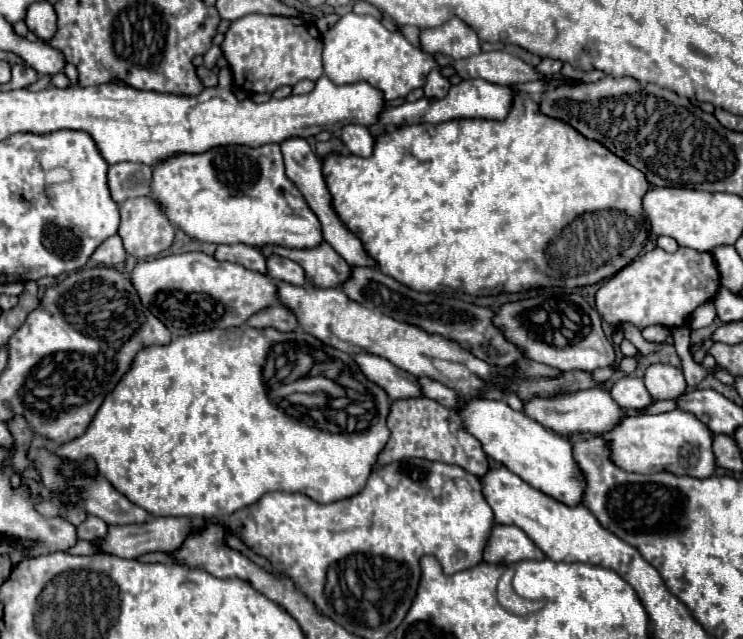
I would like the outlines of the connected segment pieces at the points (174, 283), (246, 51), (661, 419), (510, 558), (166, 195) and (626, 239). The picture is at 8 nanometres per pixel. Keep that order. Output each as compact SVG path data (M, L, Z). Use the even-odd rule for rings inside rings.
M186 252L158 260L138 262L132 284L142 304L172 332L174 338L210 328L244 326L250 316L278 302L274 280L262 272L250 272L240 264L220 262L204 252Z
M248 14L230 24L220 48L230 64L234 84L250 94L274 92L280 86L294 86L304 78L318 80L324 74L322 34L310 20Z
M672 410L666 414L656 414L656 416L626 416L616 430L602 434L610 442L610 458L614 464L618 464L626 472L640 472L640 474L656 474L656 472L674 472L678 476L694 476L698 480L708 478L714 474L716 464L714 464L714 450L712 450L712 432L702 424L692 412L682 412Z
M496 524L484 548L484 562L514 564L520 560L542 560L544 552L518 528Z
M278 144L260 148L226 146L212 148L206 154L178 154L154 168L152 194L162 204L168 220L188 236L214 244L246 244L264 248L266 244L286 244L286 248L314 248L322 240L322 226L310 210L300 190L286 178L282 152Z
M526 94L514 96L512 108L510 108L506 120L472 120L470 118L470 120L448 120L442 124L402 126L402 128L396 128L392 134L388 132L388 134L380 136L376 140L374 154L370 158L360 158L354 154L348 154L348 156L330 154L322 164L322 174L324 174L328 190L332 194L332 206L336 210L336 214L346 224L346 228L350 228L350 232L354 232L362 240L366 252L376 260L380 272L392 276L400 284L406 284L408 288L414 288L418 292L432 292L432 280L434 280L434 284L448 286L448 288L462 290L466 294L476 294L476 296L544 288L544 286L550 286L550 268L546 268L546 256L548 256L550 266L554 264L552 266L552 270L554 270L552 276L556 278L554 286L570 286L570 288L572 286L588 286L588 284L596 284L600 280L606 280L606 278L614 276L618 270L622 270L624 266L628 266L642 252L642 248L650 236L650 224L648 224L648 218L644 216L644 208L642 208L642 200L644 200L646 192L650 190L650 182L646 180L646 176L642 176L642 172L638 172L634 166L626 164L626 160L622 160L620 156L614 156L604 144L598 144L596 140L586 140L586 136L582 136L570 124L542 114L540 104ZM566 224L570 226L570 234L576 240L574 244L568 244L568 252L570 250L576 252L576 254L568 254L568 256L576 258L572 262L566 262L566 248L560 248L560 254L556 248L556 244L562 242L562 232L566 232L566 228L568 228Z

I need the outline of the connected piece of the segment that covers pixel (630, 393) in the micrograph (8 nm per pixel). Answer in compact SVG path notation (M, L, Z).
M634 376L616 380L610 388L610 394L624 410L644 410L652 402L652 396L646 392L646 386L642 384L642 378Z

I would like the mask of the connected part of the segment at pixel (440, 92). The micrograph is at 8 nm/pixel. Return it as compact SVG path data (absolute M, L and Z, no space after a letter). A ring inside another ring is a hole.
M432 70L432 72L428 74L426 86L424 86L424 96L426 96L428 100L440 100L442 96L446 96L448 90L450 90L448 78L444 78L438 70Z

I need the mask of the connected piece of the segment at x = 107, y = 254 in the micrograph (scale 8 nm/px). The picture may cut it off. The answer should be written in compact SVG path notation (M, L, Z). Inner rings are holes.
M118 234L110 236L106 242L102 242L96 252L92 254L92 258L104 266L116 266L120 262L124 262L126 258L126 250L122 244L122 238Z

